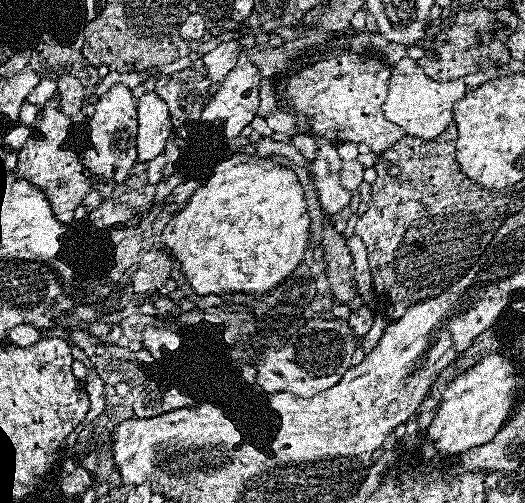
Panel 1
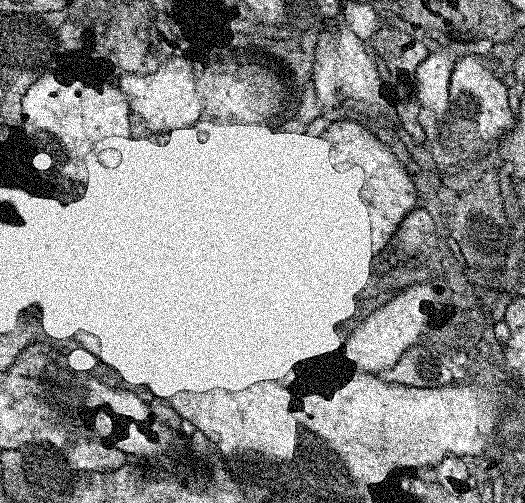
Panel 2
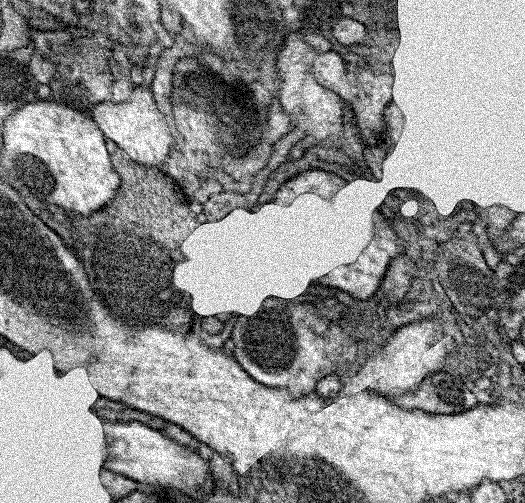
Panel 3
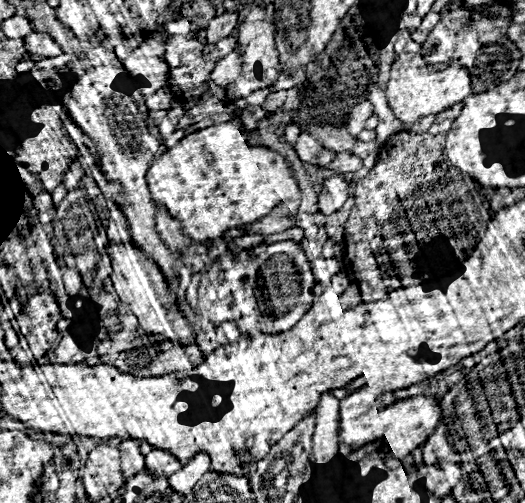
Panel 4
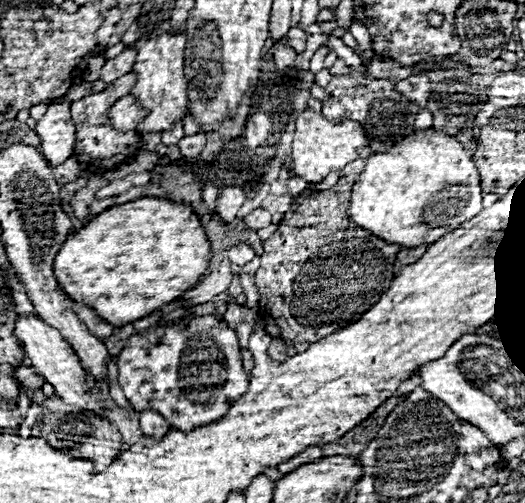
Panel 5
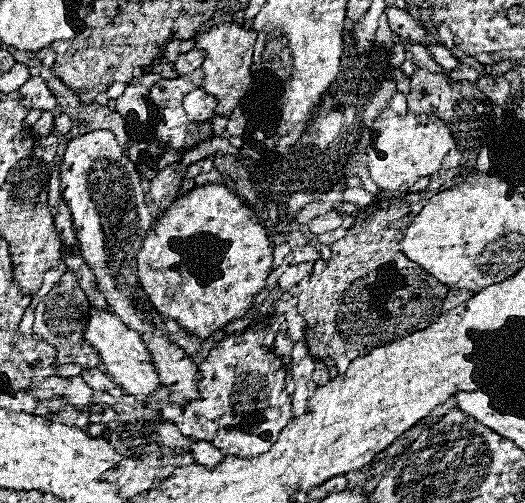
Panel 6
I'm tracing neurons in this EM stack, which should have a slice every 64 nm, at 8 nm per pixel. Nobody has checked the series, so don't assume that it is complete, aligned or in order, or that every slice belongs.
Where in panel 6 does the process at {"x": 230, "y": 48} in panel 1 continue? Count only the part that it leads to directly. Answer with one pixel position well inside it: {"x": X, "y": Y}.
{"x": 199, "y": 106}

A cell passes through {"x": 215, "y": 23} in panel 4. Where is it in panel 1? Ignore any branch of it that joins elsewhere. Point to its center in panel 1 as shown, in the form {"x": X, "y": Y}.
{"x": 193, "y": 28}

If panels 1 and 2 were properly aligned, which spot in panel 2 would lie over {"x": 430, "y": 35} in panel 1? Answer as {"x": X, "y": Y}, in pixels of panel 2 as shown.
{"x": 152, "y": 28}

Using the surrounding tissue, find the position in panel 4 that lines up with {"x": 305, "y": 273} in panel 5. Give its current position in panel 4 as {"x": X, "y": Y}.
{"x": 396, "y": 215}

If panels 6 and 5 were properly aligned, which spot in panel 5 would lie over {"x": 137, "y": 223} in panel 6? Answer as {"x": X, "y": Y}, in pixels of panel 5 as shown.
{"x": 54, "y": 231}

